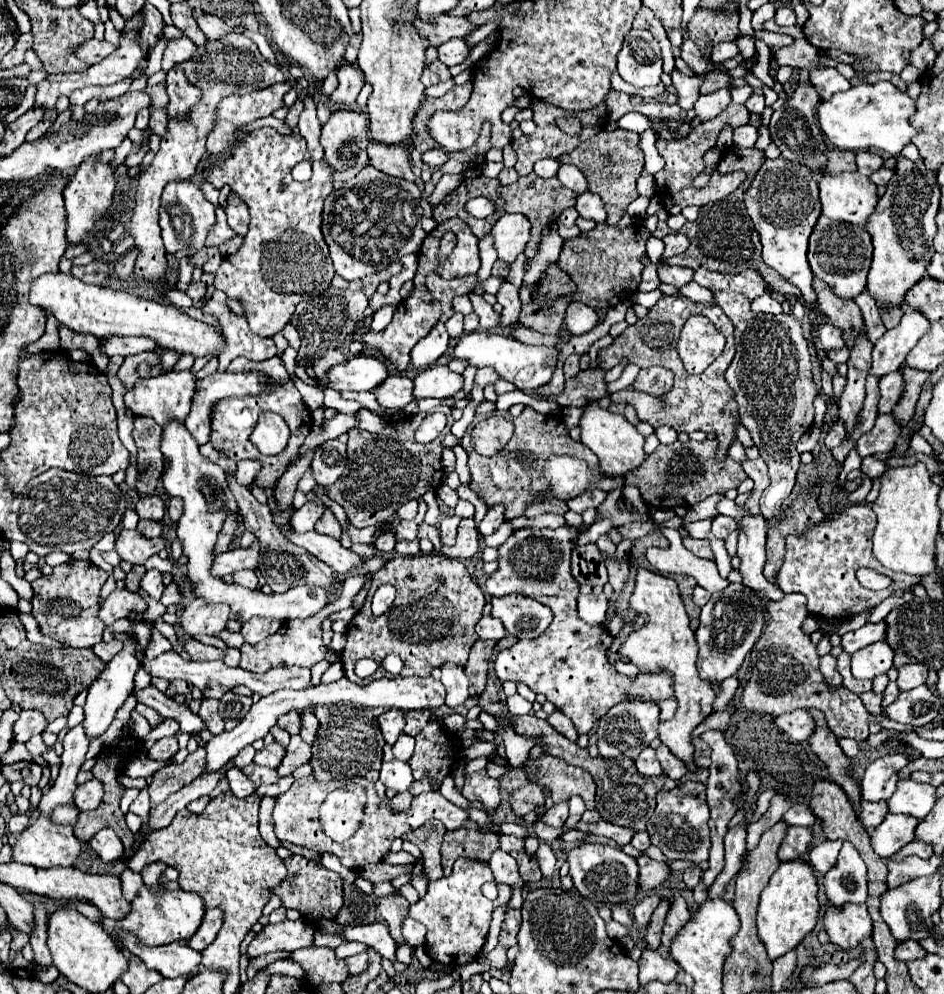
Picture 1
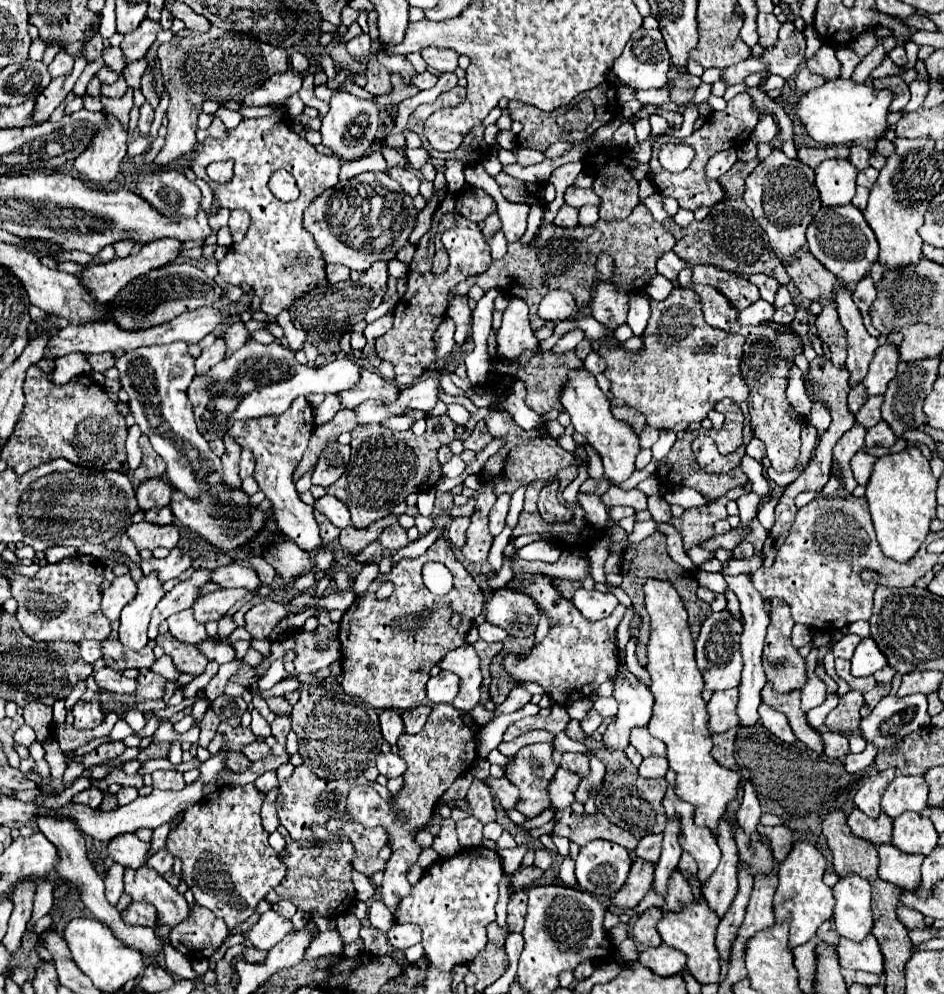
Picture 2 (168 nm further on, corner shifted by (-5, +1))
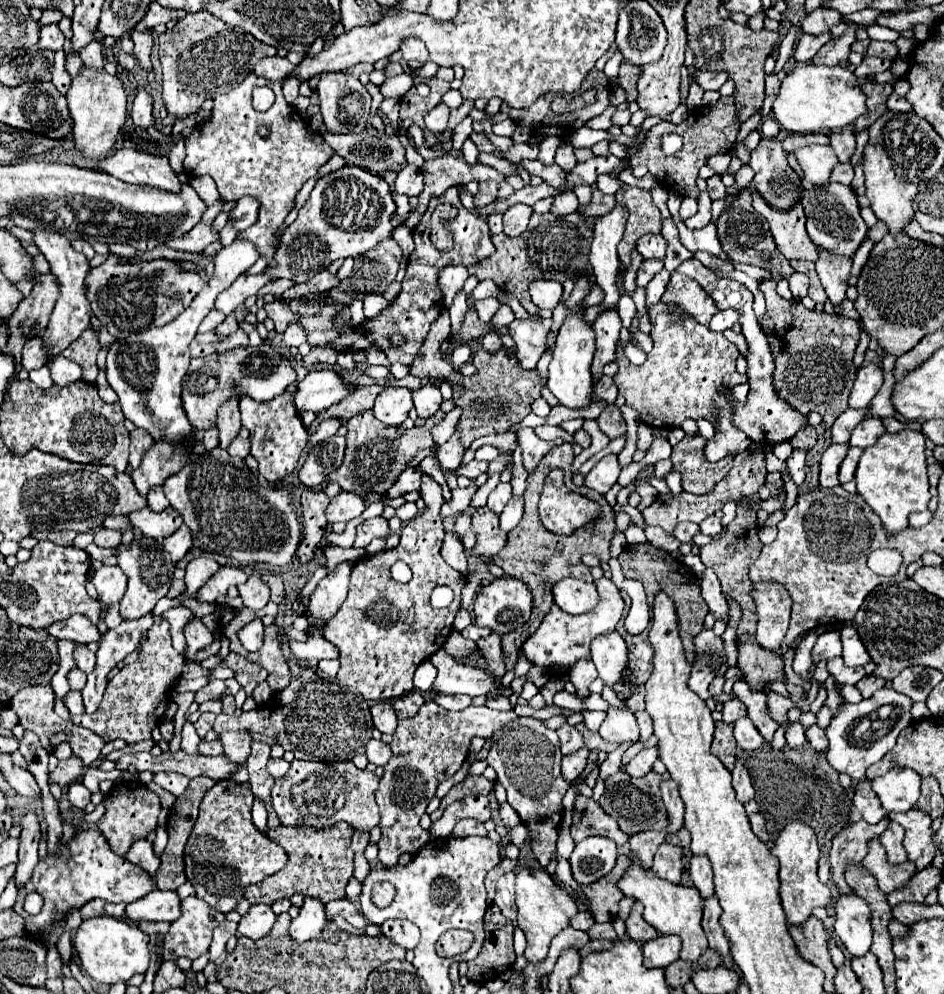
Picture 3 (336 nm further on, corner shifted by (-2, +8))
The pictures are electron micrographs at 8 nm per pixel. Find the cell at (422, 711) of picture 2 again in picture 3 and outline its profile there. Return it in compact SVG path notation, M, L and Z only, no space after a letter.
M413 691L413 693L407 693L405 697L399 697L393 707L399 715L399 719L411 719L417 715L417 711L421 709L421 703L425 703L423 695L419 691Z

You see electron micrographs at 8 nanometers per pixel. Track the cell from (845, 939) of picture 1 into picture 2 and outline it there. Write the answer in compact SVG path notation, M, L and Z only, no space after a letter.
M872 934L868 936L868 940L862 942L840 938L838 956L840 956L840 966L848 970L864 970L872 974L882 974L884 970L880 946Z

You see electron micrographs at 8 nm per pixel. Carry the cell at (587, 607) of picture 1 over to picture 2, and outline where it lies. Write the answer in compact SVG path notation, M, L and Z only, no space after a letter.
M578 588L572 596L572 604L586 620L602 620L612 614L612 610L618 606L618 600L610 592L602 594L598 590Z

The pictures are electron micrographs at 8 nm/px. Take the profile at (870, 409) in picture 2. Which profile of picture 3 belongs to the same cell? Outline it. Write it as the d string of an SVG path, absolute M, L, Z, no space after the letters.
M849 407L847 411L843 411L831 427L833 443L847 443L851 431L867 417L867 413L869 413L869 407L865 407L865 409L851 409Z

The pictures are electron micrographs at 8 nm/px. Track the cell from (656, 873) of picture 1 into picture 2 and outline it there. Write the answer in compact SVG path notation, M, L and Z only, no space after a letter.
M634 858L628 880L624 882L624 888L620 888L616 896L612 896L612 904L618 910L632 910L646 896L652 882L654 882L654 866L646 864L640 858Z

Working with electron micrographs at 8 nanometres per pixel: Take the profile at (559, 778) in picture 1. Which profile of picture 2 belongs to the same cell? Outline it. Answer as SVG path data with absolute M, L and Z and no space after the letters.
M562 754L560 766L570 772L576 772L580 776L588 774L588 758L584 754Z

